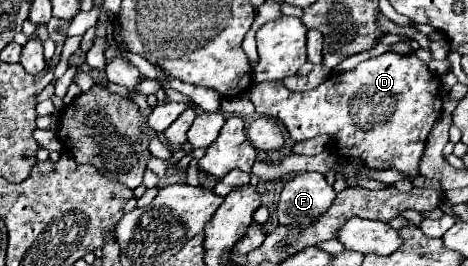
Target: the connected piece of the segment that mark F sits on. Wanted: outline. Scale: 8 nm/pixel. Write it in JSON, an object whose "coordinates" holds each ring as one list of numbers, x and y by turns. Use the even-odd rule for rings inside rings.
{"coordinates":[[302,173,282,189,276,209,278,225,308,227,334,203,336,191,326,183,322,173]]}

